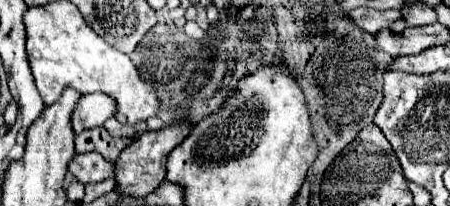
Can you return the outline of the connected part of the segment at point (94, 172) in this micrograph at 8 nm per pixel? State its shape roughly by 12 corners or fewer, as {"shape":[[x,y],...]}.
{"shape":[[82,153],[68,171],[80,183],[112,177],[114,163],[100,153]]}

